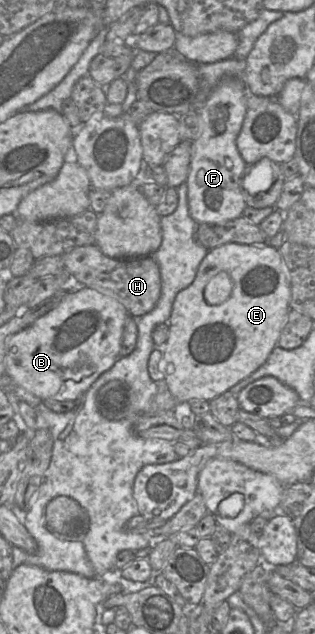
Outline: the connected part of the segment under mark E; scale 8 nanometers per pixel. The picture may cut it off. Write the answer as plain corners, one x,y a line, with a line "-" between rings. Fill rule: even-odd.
226,243
213,249
209,249
206,256
201,261
194,281
185,289
181,290
175,297
169,324
169,337
166,342
164,354
160,362
160,370
164,374
166,385
171,394
178,403
189,402
190,400
211,401
228,391
241,380
245,379
260,366
262,366
275,346
278,346
278,340
287,323
288,315
291,311
291,286
289,276
285,270
283,258
279,250
268,245
248,245
241,243
-
219,272
227,272
233,281
233,289
230,297
220,305
209,305
204,298
204,290
208,282

